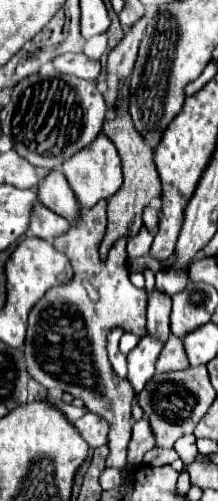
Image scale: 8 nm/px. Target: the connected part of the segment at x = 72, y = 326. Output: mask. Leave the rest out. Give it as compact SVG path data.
M101 200L93 208L81 208L75 224L57 236L51 244L63 252L71 266L73 278L67 284L55 286L45 292L45 296L31 308L27 320L27 338L23 344L25 364L31 378L41 382L47 390L59 388L77 398L87 398L91 412L97 412L109 422L109 456L105 460L111 468L125 468L127 464L127 442L131 438L131 402L135 390L131 384L115 372L107 360L107 336L109 330L121 328L135 336L145 336L145 308L147 294L139 290L129 280L125 244L127 238L121 236L113 242L107 260L101 260L99 244L107 228L107 202Z

